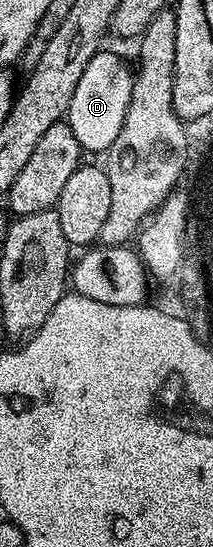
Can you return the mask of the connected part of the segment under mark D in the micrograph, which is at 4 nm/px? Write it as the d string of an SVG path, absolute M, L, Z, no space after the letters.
M109 48L99 50L92 60L88 60L88 68L84 68L84 76L80 76L80 84L76 84L76 92L72 96L72 104L68 121L72 132L76 132L76 140L83 151L99 150L105 152L120 136L120 128L124 124L124 112L128 112L128 100L132 96L134 74L132 66Z

